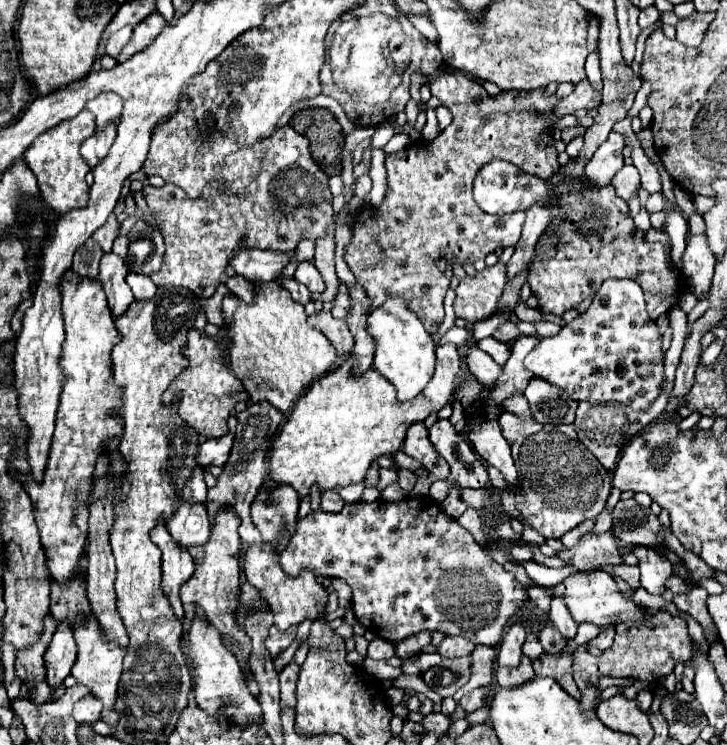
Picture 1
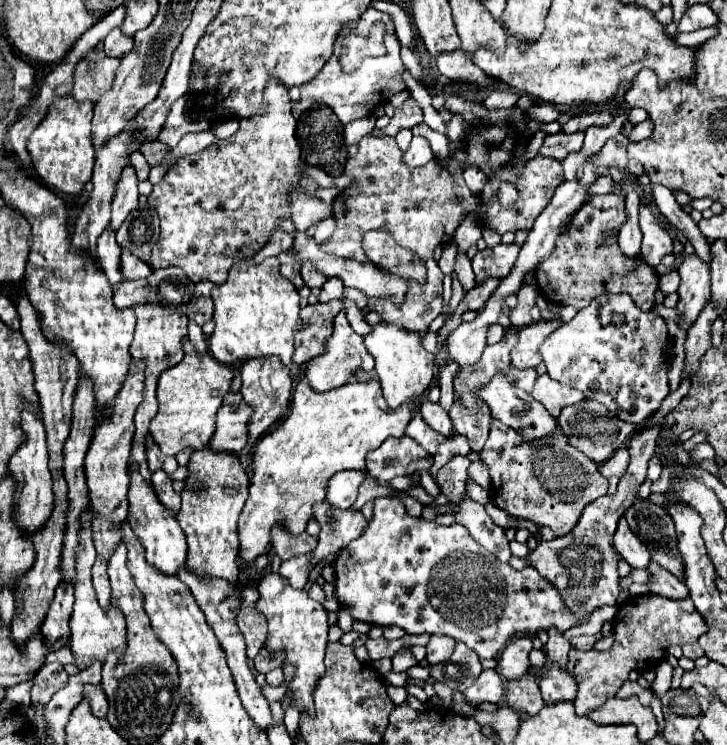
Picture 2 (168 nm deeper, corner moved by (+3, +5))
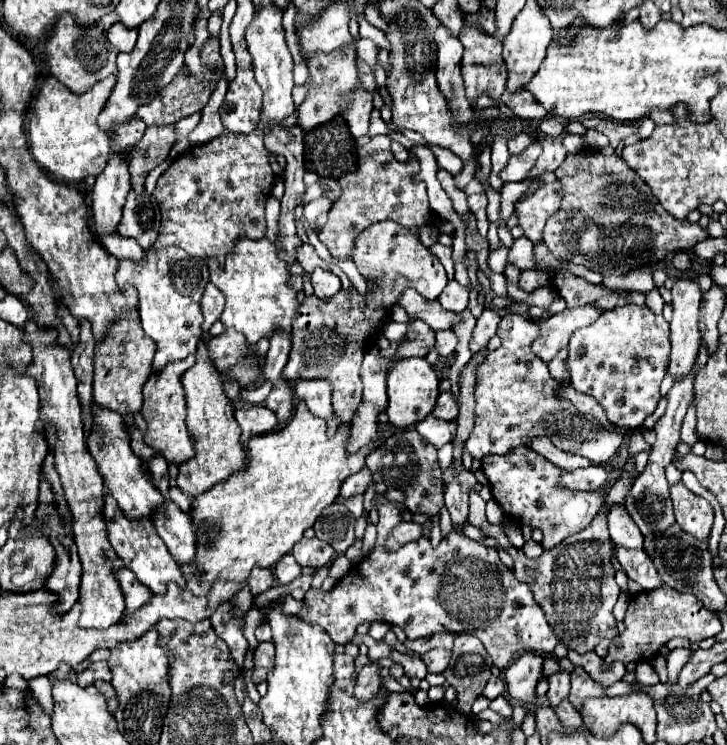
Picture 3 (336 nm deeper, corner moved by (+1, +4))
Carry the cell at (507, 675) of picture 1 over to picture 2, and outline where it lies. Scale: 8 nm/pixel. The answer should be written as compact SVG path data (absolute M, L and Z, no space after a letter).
M526 672L518 680L508 682L506 700L508 700L510 706L522 708L528 714L536 714L544 706L544 700L542 700L538 684L536 684L536 678L530 672Z

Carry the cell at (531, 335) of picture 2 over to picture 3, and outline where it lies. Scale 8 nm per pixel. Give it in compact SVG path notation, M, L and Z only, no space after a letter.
M582 305L578 309L564 309L544 321L540 321L540 339L534 341L532 353L542 361L550 361L562 347L568 345L572 333L586 325L592 325L604 309L594 309L594 305Z

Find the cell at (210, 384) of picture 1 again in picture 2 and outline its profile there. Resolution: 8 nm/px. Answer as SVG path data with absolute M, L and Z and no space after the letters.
M184 338L184 354L186 360L194 360L196 364L178 364L168 368L158 380L158 402L160 410L156 418L150 422L150 434L160 450L168 456L176 456L184 448L200 450L210 442L212 432L216 430L216 412L222 406L224 396L228 394L234 372L216 362L210 354L200 354L190 338Z

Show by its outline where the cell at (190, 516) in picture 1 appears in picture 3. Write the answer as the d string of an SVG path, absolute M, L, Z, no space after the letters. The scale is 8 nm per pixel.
M154 455L150 461L146 461L146 469L150 469L150 477L154 477L154 485L158 485L158 491L168 499L168 463L162 455Z

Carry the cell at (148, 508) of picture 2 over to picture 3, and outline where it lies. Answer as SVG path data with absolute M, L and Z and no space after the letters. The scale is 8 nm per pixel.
M94 409L94 427L90 429L88 449L98 465L98 473L104 481L104 487L118 501L118 507L126 513L126 517L152 519L154 509L164 503L164 497L158 493L158 489L146 475L142 459L132 453L128 431L122 425L122 417L118 417L118 413L110 413L110 409Z

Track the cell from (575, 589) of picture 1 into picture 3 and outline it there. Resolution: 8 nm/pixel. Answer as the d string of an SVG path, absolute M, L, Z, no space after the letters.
M380 503L378 507L380 521L378 521L378 541L372 551L362 563L352 565L352 569L338 579L334 589L330 593L322 595L308 595L304 597L304 607L298 611L298 615L304 621L310 621L310 625L320 625L336 645L346 645L352 641L356 625L364 621L384 621L390 625L400 627L406 637L420 639L428 637L440 631L454 631L454 633L474 633L486 647L488 655L492 657L494 665L498 669L506 669L510 665L512 657L518 657L522 653L552 653L558 645L558 639L554 637L542 607L534 601L532 591L528 585L520 583L514 573L500 563L498 551L494 547L484 547L478 541L466 537L464 533L452 531L446 539L438 543L438 547L432 547L428 539L416 539L412 543L406 543L398 551L388 551L384 547L384 541L388 539L388 533L400 525L400 509L394 503Z

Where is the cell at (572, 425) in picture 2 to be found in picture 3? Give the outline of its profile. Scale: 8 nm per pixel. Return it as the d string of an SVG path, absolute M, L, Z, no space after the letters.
M506 313L498 325L502 347L488 353L486 361L478 367L476 383L476 427L466 441L466 451L478 461L488 455L502 455L514 445L528 447L530 439L548 435L554 445L566 453L582 455L594 465L606 463L622 445L624 437L614 431L600 429L598 421L590 415L580 415L570 401L554 397L558 381L548 373L548 365L530 353L538 325L528 321L526 315Z

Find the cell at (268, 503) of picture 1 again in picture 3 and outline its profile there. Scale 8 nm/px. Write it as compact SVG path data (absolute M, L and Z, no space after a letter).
M304 537L302 541L298 541L294 545L292 555L302 567L314 567L316 569L316 567L324 567L334 557L334 549L328 543L320 541L318 537L314 537L314 539Z

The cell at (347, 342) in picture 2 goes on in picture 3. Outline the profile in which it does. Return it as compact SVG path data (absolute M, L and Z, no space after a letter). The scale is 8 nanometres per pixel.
M296 381L294 383L294 393L298 399L302 399L310 413L316 417L322 417L328 425L328 437L334 437L334 433L338 431L340 421L336 421L332 405L330 405L330 397L332 397L332 389L328 381Z

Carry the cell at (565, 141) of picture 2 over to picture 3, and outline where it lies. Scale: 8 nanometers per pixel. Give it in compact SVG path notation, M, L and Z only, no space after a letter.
M538 141L538 143L530 145L524 153L510 157L508 163L506 163L506 167L498 173L498 177L502 179L502 183L522 181L530 173L530 169L534 167L534 163L536 163L536 159L538 159L540 153L542 153L542 145Z

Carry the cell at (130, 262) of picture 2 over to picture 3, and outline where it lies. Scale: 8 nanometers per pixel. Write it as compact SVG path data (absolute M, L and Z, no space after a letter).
M112 233L110 237L98 237L102 247L114 255L116 259L142 259L144 257L144 249L138 245L138 241L134 241L132 237L122 237L118 233Z

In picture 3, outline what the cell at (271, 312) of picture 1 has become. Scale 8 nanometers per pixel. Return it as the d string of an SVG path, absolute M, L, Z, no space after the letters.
M238 237L234 249L224 259L224 265L220 265L218 261L208 261L208 267L210 281L226 297L226 307L220 317L224 327L242 331L250 345L258 343L258 339L262 337L270 337L276 325L292 331L292 321L298 307L296 291L288 285L288 265L278 257L276 247L266 237Z

